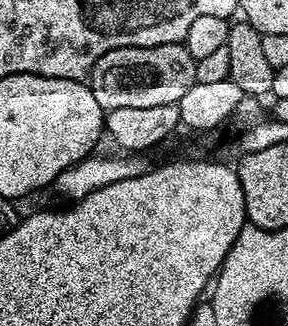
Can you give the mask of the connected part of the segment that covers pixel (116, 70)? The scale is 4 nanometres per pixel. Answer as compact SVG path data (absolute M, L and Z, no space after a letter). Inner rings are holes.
M183 43L158 47L122 47L106 51L90 74L94 99L105 109L179 105L182 95L196 84L196 63Z

